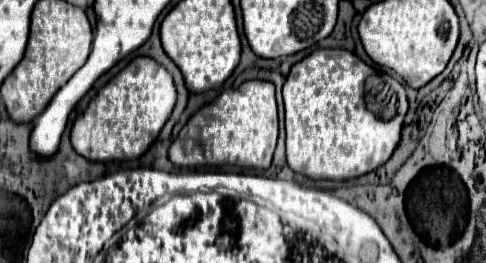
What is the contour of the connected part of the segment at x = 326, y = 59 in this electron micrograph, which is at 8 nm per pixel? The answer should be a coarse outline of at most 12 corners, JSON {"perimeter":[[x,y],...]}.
{"perimeter":[[321,48],[283,86],[287,164],[349,180],[385,164],[407,114],[365,106],[369,66]]}

